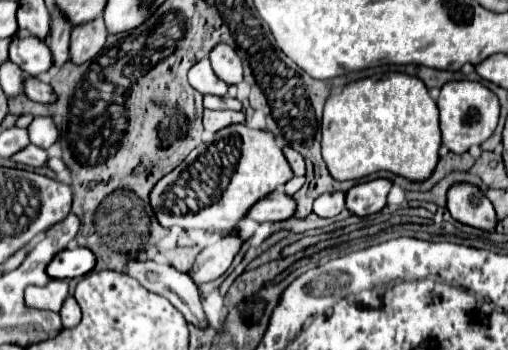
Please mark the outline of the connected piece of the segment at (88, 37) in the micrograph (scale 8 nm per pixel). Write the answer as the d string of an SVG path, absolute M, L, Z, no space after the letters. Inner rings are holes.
M95 18L93 22L73 28L69 60L73 64L85 64L85 62L93 60L101 52L105 38L107 38L107 28L103 24L103 18Z

